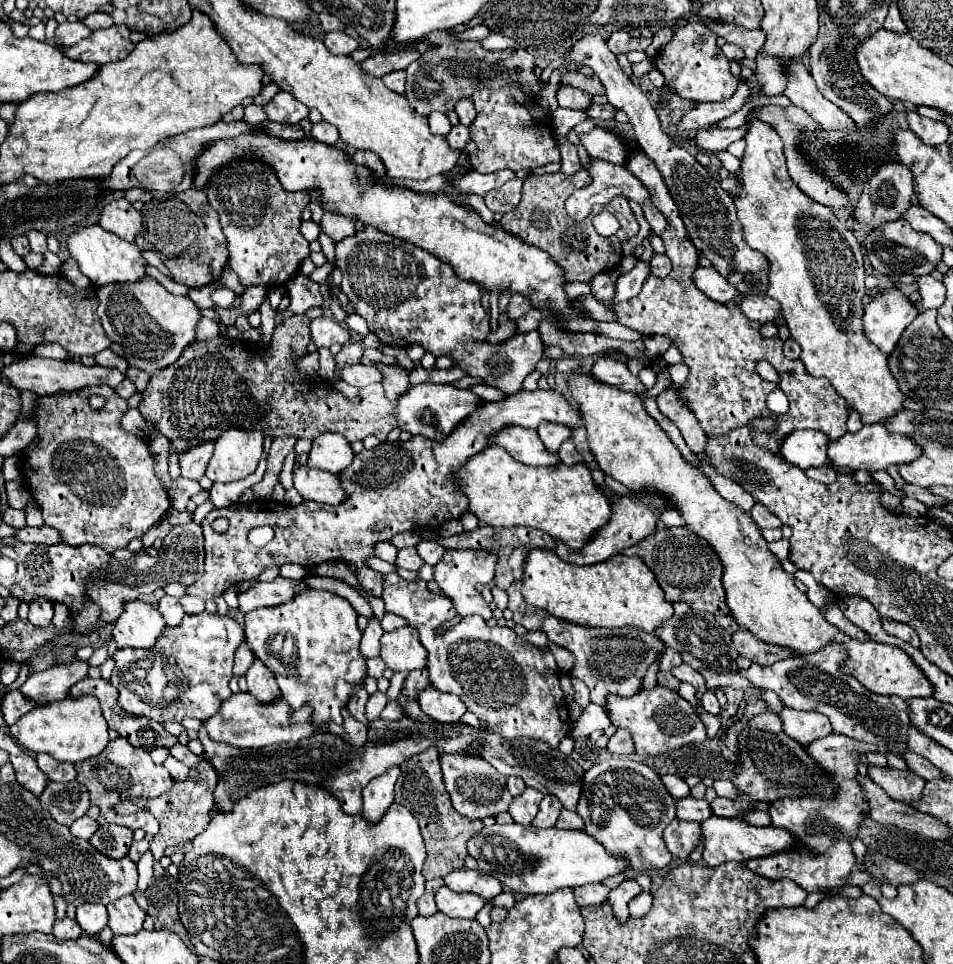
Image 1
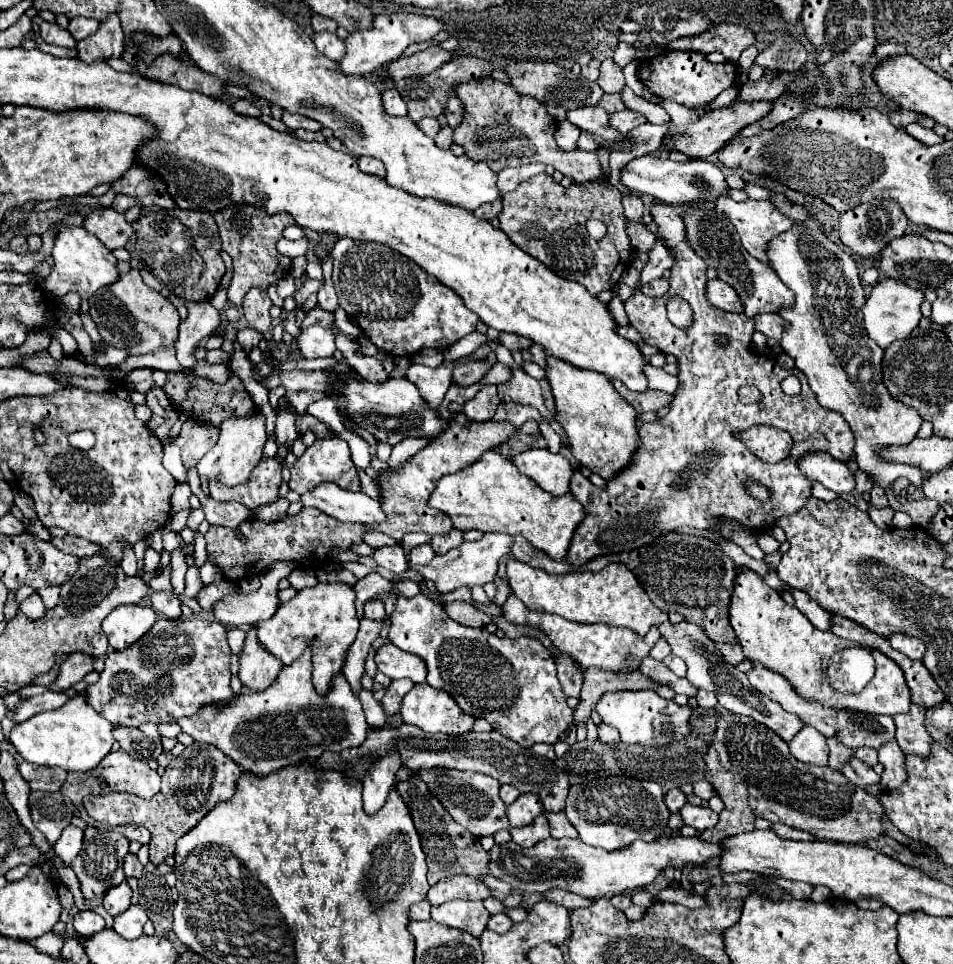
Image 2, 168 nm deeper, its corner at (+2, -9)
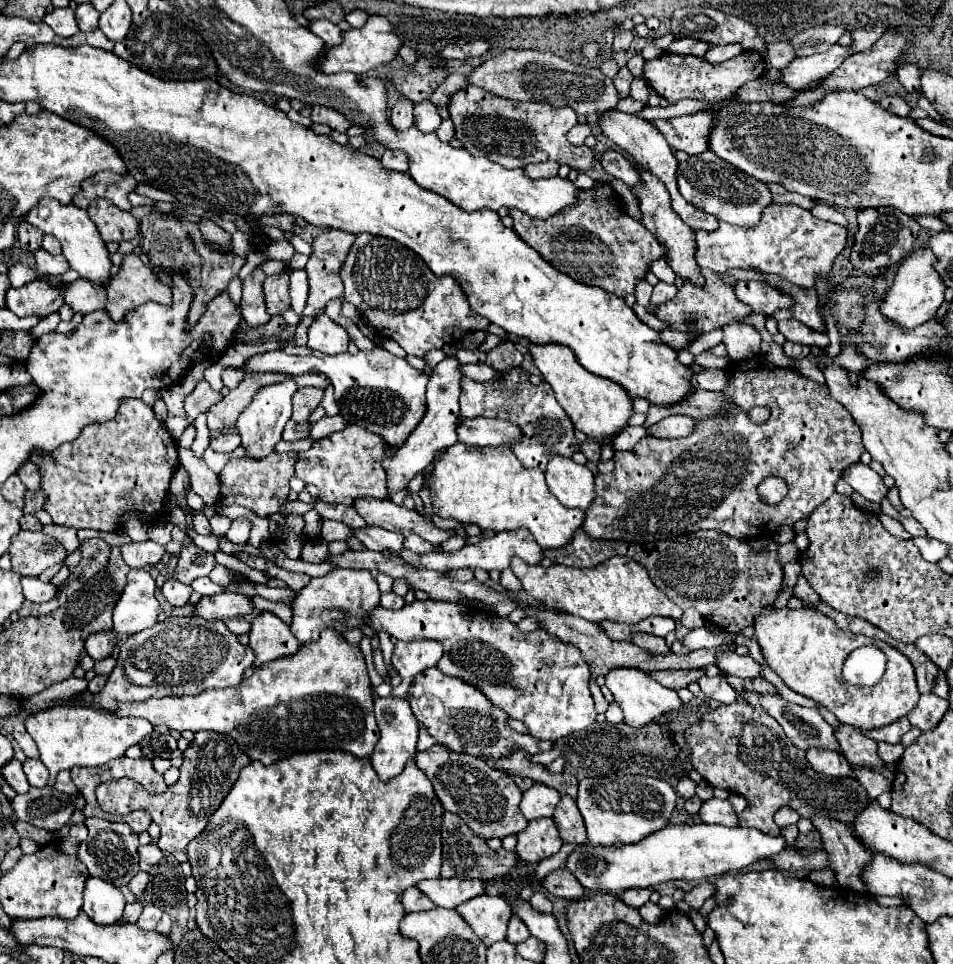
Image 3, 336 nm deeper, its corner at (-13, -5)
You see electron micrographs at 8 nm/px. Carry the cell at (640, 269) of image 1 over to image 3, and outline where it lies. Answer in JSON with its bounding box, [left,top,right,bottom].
[695,205,847,287]

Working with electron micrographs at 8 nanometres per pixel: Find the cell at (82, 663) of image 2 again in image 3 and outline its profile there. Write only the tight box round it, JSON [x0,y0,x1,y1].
[85,631,117,661]

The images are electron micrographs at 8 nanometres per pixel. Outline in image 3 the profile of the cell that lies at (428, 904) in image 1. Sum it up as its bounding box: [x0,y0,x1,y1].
[403,887,435,913]

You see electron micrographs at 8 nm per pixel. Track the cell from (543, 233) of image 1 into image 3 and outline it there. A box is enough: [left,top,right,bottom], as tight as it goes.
[509,181,663,297]

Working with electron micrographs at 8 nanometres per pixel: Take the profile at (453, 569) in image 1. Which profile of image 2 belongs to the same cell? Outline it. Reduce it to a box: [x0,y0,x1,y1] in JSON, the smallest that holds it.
[410,533,512,593]

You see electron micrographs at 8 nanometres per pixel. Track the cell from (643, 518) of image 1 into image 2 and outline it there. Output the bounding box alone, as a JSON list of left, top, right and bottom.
[567,203,854,567]

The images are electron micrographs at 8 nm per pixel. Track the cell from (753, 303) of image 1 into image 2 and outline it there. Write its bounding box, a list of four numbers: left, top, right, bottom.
[754,313,786,341]

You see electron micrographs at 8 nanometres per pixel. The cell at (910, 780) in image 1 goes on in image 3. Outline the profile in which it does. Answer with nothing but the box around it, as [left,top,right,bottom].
[835,725,883,771]

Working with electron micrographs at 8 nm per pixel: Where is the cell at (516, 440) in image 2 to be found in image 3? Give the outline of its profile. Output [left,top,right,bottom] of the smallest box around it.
[457,417,523,447]

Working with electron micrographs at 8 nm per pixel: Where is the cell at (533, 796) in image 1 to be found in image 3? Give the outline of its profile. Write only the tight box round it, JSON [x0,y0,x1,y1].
[521,783,561,821]

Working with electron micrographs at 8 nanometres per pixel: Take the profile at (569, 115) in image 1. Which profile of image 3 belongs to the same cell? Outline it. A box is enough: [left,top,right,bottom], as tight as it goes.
[567,123,591,145]

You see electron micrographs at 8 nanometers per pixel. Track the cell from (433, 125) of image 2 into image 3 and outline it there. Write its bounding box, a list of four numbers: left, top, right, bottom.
[415,103,441,131]

